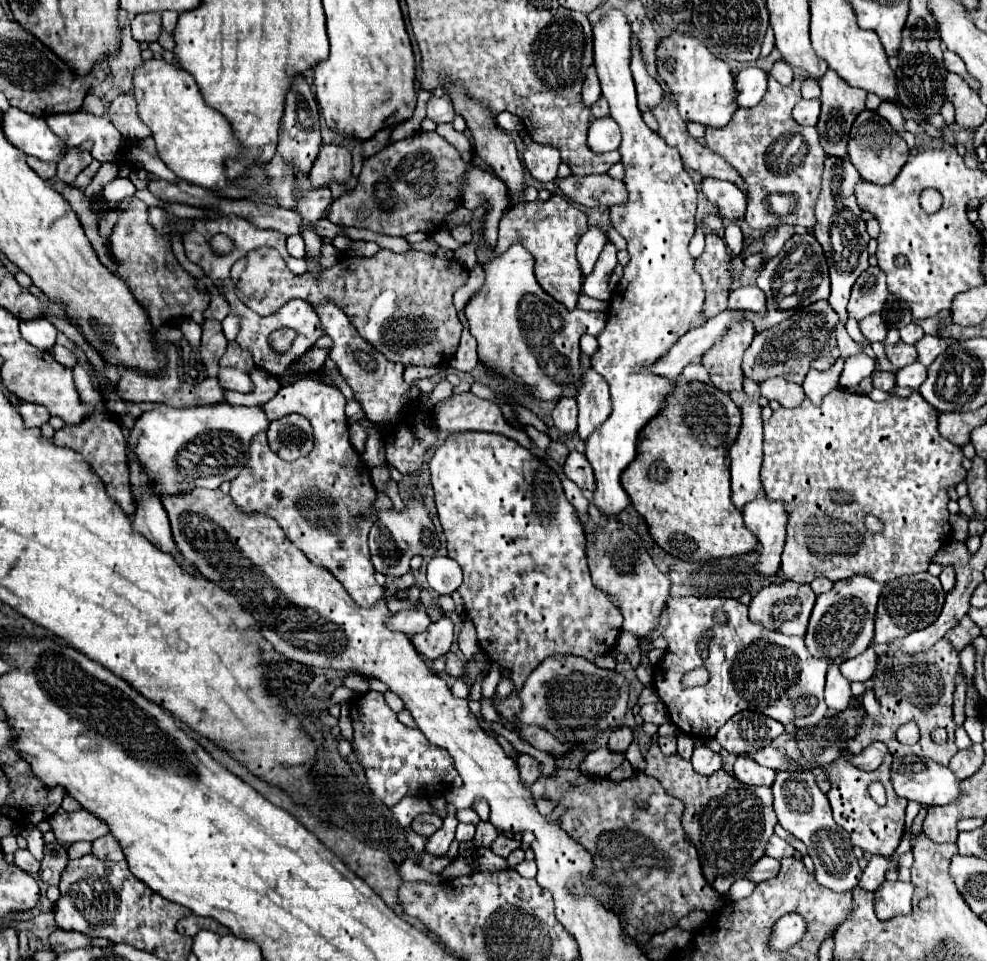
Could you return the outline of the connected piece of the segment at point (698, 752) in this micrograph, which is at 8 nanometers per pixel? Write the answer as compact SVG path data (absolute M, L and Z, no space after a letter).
M701 745L701 747L695 747L691 763L699 775L713 775L715 771L721 769L721 755L713 753L707 745Z

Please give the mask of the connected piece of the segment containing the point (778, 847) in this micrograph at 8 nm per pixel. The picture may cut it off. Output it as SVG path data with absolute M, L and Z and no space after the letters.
M773 835L773 837L767 841L765 853L771 855L771 857L775 857L775 859L785 859L785 857L793 857L793 855L795 855L795 849L793 849L787 841L783 841L783 839L779 839L777 835Z

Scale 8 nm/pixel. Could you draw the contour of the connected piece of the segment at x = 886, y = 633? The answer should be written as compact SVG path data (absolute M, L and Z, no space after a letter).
M929 573L905 575L895 581L889 581L881 591L875 615L875 643L893 643L917 629L925 629L929 623L937 619L945 601L945 591L937 577Z

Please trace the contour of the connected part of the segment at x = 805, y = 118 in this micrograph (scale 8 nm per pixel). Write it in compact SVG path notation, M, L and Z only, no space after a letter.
M801 99L793 109L793 119L799 125L817 125L819 105L819 99Z

